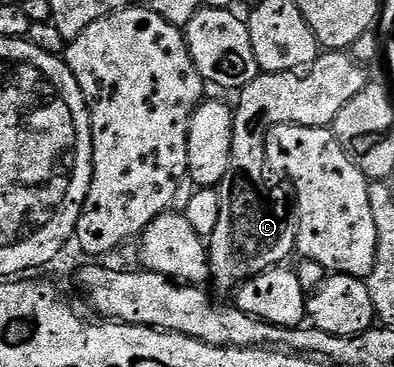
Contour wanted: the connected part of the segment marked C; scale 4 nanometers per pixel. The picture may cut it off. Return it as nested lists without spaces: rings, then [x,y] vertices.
[[[324,52],[306,72],[262,72],[239,91],[240,103],[235,103],[232,119],[230,168],[218,187],[222,216],[207,243],[210,278],[218,289],[235,291],[249,278],[287,263],[296,248],[296,199],[280,187],[281,179],[268,165],[268,130],[278,124],[331,127],[338,112],[368,85],[370,75],[364,70],[351,53]]]

